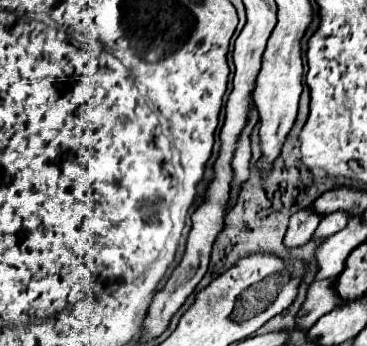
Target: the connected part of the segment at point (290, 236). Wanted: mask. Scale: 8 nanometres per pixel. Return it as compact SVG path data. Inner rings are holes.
M311 206L295 212L295 216L291 216L291 224L289 224L289 230L287 230L287 236L285 236L285 246L297 248L297 246L309 242L309 238L313 236L315 228L321 222L321 218L323 216L313 212Z

